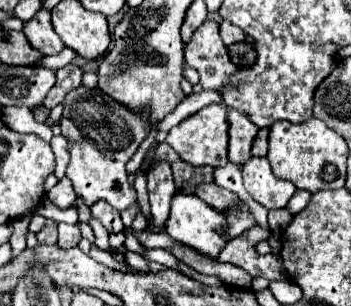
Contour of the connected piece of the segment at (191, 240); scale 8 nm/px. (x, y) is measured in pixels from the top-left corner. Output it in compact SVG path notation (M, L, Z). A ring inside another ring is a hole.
M178 193L174 199L172 199L172 209L170 209L170 217L166 221L166 233L180 241L180 243L186 243L190 247L194 247L196 251L216 259L218 253L224 249L224 245L228 243L228 221L226 217L212 209L208 203L200 201L200 197L196 195L184 195L184 193ZM220 229L224 229L224 233L220 233Z

